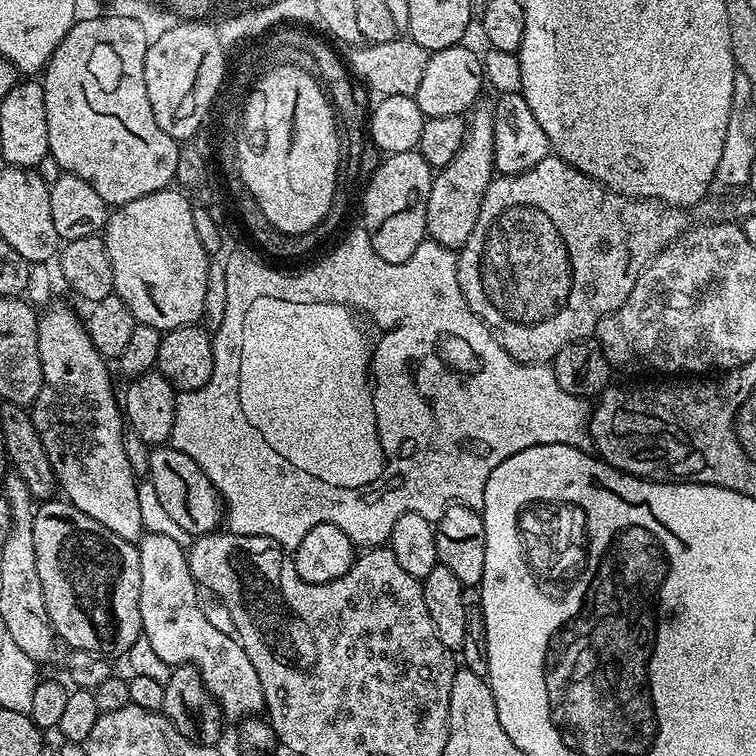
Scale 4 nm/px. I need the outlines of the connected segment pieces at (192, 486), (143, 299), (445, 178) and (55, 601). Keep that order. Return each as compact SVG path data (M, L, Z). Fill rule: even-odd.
M156 446L151 449L149 454L149 470L146 480L153 484L158 499L162 502L162 507L178 522L182 530L186 530L192 537L205 536L207 532L215 532L222 524L222 501L216 487L210 482L210 478L206 478L206 474L198 466L198 462L194 462L194 458L190 458L190 454L182 454L182 450L171 446Z
M165 190L134 198L134 202L119 205L104 224L102 239L112 266L112 286L115 295L130 306L137 324L161 330L195 324L203 314L210 253L204 249L194 230L193 201L183 191Z
M477 103L471 109L466 120L464 144L456 157L433 175L430 202L426 206L428 236L453 250L459 250L466 238L470 238L470 230L474 230L474 222L478 222L478 212L482 210L482 198L494 179L493 105L484 103Z
M53 498L43 501L37 507L34 518L34 558L38 558L38 579L42 581L42 594L46 594L46 614L50 614L52 629L56 631L57 637L64 640L72 650L86 650L87 652L98 652L105 658L113 658L119 652L128 652L136 643L142 640L142 614L140 613L140 587L142 586L142 570L140 569L140 550L131 540L123 540L114 530L106 530L102 522L94 522L90 514L82 514L64 498Z

